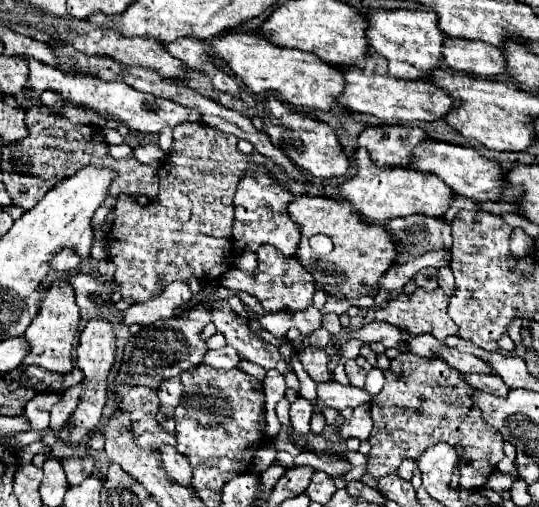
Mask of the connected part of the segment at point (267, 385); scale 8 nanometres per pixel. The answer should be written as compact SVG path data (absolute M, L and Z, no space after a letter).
M276 369L268 370L264 382L264 394L266 394L266 420L276 418L274 406L278 404L278 400L284 396L286 390L285 377Z

